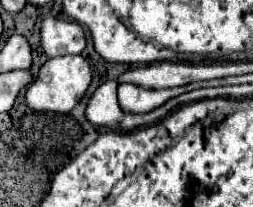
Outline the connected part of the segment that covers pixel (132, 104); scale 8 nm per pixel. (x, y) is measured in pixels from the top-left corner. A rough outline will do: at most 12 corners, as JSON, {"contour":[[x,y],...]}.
{"contour":[[197,82],[161,90],[119,84],[121,108],[151,112],[165,100],[195,90]]}

